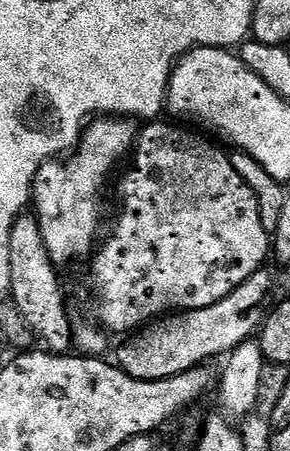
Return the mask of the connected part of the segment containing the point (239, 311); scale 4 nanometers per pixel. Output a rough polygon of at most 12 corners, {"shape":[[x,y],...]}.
{"shape":[[253,273],[212,307],[129,334],[113,364],[163,381],[221,358],[257,330],[270,293]]}

